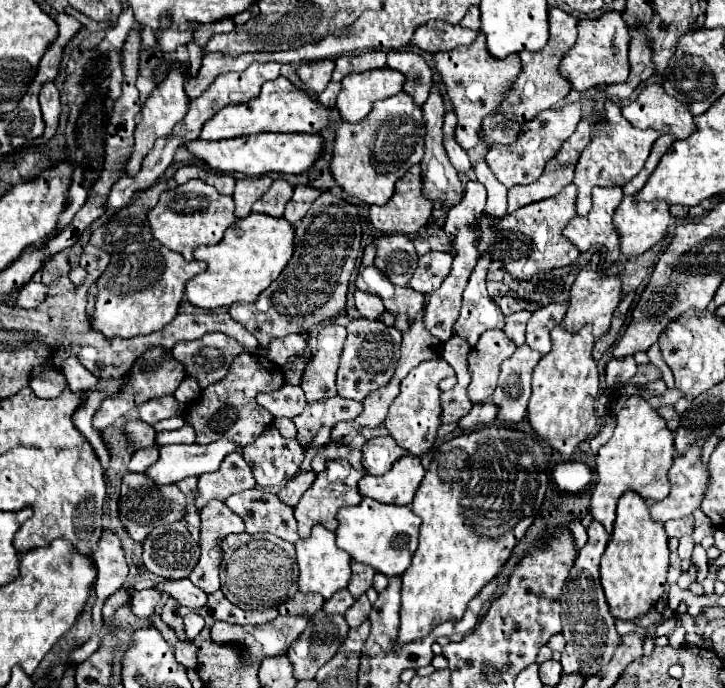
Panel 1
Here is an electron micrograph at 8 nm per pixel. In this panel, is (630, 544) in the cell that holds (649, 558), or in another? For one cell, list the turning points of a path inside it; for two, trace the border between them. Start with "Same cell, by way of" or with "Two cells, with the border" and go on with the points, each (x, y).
Same cell, by way of (642, 546)

